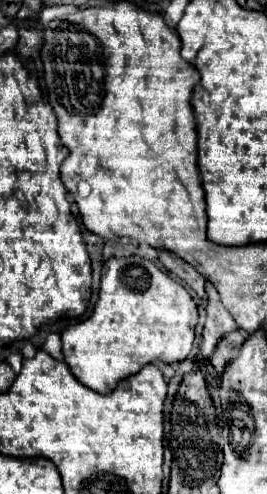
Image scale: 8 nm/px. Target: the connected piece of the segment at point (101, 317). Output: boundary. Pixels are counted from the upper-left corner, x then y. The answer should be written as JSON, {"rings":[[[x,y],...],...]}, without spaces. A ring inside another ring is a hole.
{"rings":[[[141,256],[111,258],[103,266],[99,302],[93,316],[61,334],[63,356],[71,374],[99,394],[109,394],[127,376],[153,362],[183,362],[193,346],[197,304],[191,294]]]}

